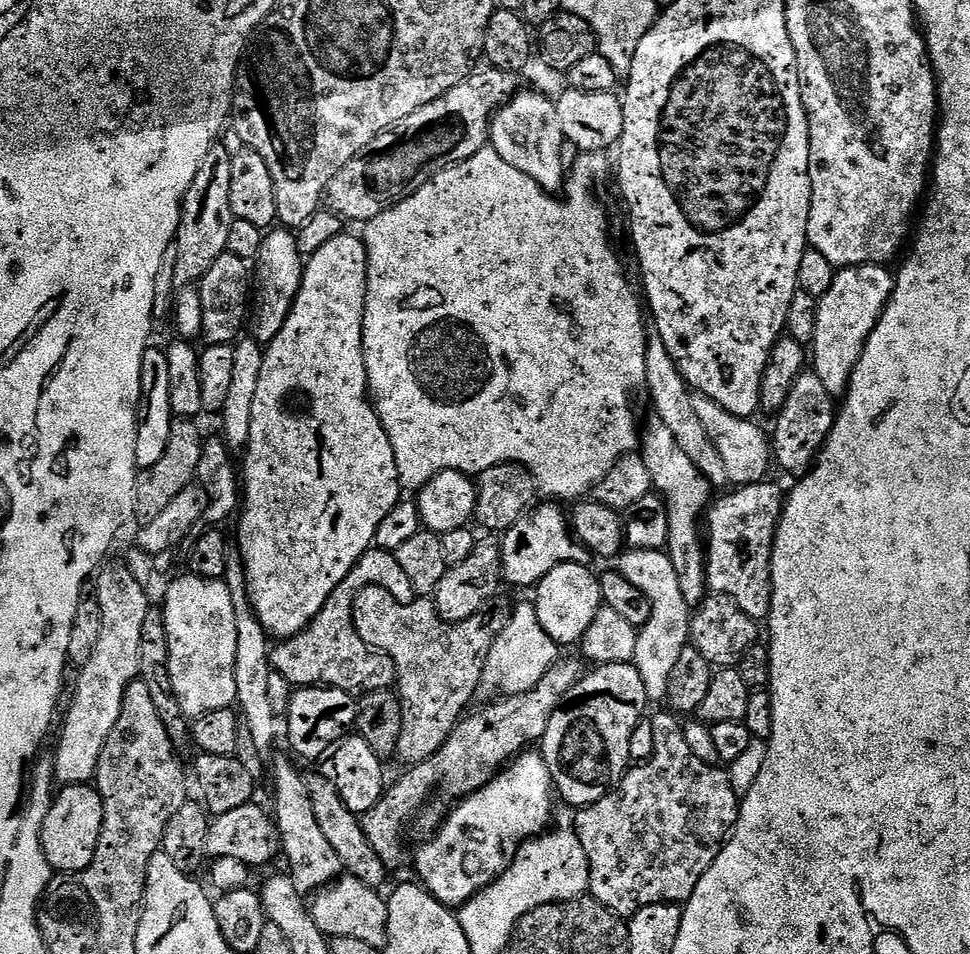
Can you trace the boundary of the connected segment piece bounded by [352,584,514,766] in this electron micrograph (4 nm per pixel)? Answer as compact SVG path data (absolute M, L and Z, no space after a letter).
M380 584L366 586L356 595L356 601L352 603L352 621L354 622L356 629L362 634L362 638L366 642L370 642L376 648L379 648L381 652L386 653L386 655L391 657L396 663L398 671L398 695L402 702L402 706L404 707L404 729L398 738L396 756L399 757L399 759L404 759L406 762L405 765L411 766L413 764L421 764L430 759L434 754L438 754L438 750L442 750L446 738L450 738L450 734L456 728L457 724L460 723L465 713L469 711L470 705L468 705L468 703L470 703L475 696L478 696L478 693L480 692L480 679L484 673L486 658L490 654L490 646L495 642L496 636L499 632L501 632L506 626L506 622L510 622L513 607L513 601L510 602L508 600L502 600L502 598L496 598L487 603L480 612L474 614L472 617L466 618L464 621L448 623L448 621L440 616L440 612L435 603L428 598L412 598L405 602L403 599L393 596L391 592L386 591Z

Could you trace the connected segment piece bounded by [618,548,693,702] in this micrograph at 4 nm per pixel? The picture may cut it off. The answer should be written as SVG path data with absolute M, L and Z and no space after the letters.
M634 548L621 551L618 556L618 570L650 602L650 618L644 624L639 625L636 637L635 665L638 674L642 674L642 682L646 686L646 694L649 701L663 701L668 694L670 674L674 671L674 665L682 655L682 650L689 647L692 635L692 617L690 605L682 594L682 586L678 582L678 570L674 570L674 562L668 556L667 551L656 549L646 550Z

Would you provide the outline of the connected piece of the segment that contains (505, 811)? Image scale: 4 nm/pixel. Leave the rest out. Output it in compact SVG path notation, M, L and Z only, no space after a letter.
M528 750L523 754L516 757L515 760L511 761L503 770L497 771L495 775L491 777L487 782L480 785L475 792L465 795L463 799L459 801L460 804L456 809L449 811L447 813L446 819L443 824L440 825L438 831L428 840L420 849L415 849L414 860L416 856L416 872L420 877L418 877L419 883L423 887L427 888L433 896L442 904L449 906L459 906L464 903L465 900L469 900L472 896L479 894L481 888L485 888L487 884L491 884L505 868L508 867L513 856L516 855L516 849L520 847L522 842L527 842L543 833L545 829L549 827L548 824L552 820L552 796L554 800L554 785L552 782L552 775L550 770L546 766L543 755L539 751L532 752L536 750Z

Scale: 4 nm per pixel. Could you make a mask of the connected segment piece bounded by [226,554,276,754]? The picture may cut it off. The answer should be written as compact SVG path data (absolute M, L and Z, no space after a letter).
M232 554L228 557L226 583L234 598L236 621L238 622L236 704L243 725L246 725L254 736L257 750L262 754L268 754L268 751L276 744L276 708L272 705L274 669L270 663L270 637L252 609L248 597L248 582L244 578L244 561L240 559L239 555Z

